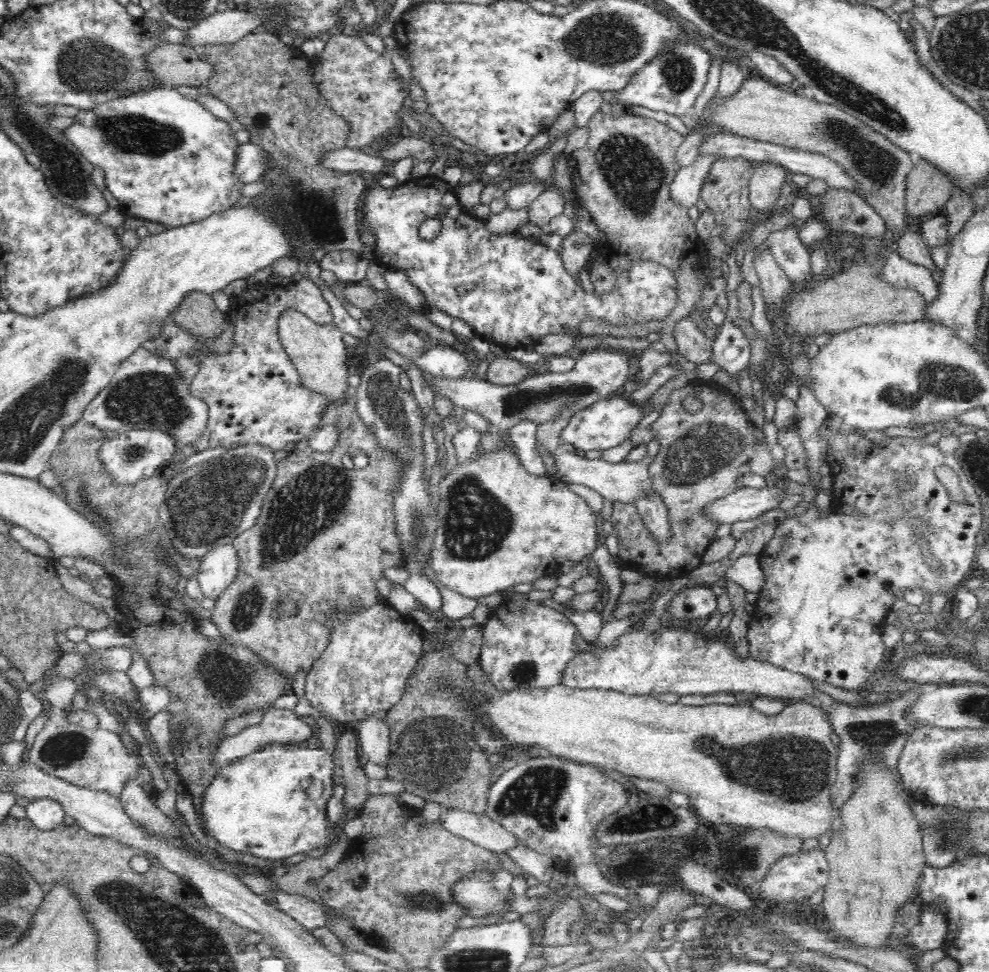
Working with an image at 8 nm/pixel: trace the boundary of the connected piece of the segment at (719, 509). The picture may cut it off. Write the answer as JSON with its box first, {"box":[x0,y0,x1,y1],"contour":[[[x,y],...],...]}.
{"box":[702,482,780,524],"contour":[[[780,482],[773,488],[742,487],[704,506],[702,515],[712,523],[734,524],[738,521],[754,520],[761,514],[776,509],[780,500]]]}

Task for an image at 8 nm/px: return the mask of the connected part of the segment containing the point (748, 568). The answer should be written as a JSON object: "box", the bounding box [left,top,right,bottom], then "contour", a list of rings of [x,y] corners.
{"box":[725,554,765,592],"contour":[[[744,554],[736,558],[725,572],[729,580],[737,583],[746,592],[759,592],[765,583],[759,555]]]}

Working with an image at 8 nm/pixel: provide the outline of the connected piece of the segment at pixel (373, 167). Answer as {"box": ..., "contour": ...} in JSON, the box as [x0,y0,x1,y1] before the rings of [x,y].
{"box":[323,146,396,173],"contour":[[[347,146],[340,150],[326,153],[323,156],[323,165],[334,171],[353,172],[366,170],[371,173],[387,172],[396,160],[388,160],[381,156],[371,156],[362,153],[360,149],[354,150]]]}

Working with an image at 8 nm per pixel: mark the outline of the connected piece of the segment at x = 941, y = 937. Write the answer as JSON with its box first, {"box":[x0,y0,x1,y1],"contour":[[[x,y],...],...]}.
{"box":[907,902,947,952],"contour":[[[926,902],[922,903],[920,922],[909,932],[907,941],[918,952],[927,952],[941,948],[947,935],[947,916],[928,909]]]}

